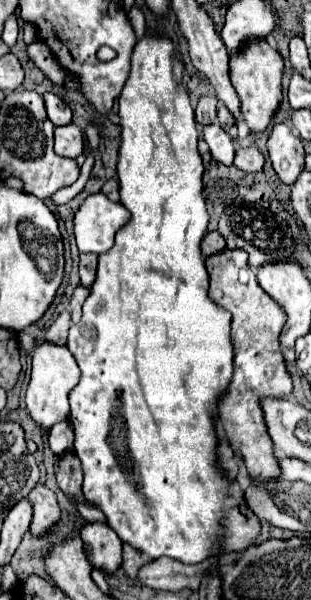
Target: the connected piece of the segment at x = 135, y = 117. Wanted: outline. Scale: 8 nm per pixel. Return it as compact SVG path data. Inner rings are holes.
M146 34L144 40L140 40L134 46L132 70L120 94L122 144L120 144L120 160L118 160L120 200L132 212L132 218L116 234L114 248L98 258L96 282L92 284L92 292L82 306L80 322L70 328L66 346L82 370L80 382L70 392L70 422L76 434L74 452L80 458L82 472L84 472L84 484L82 484L84 498L96 504L106 514L108 526L120 536L122 542L128 542L132 548L148 554L150 558L168 556L184 564L198 564L218 552L244 552L244 548L250 548L260 536L262 522L248 506L244 498L244 490L238 486L238 482L228 480L226 472L218 466L218 432L216 432L218 410L216 408L218 408L218 402L228 394L228 384L232 380L234 352L232 352L232 342L230 342L230 312L214 304L208 298L208 272L204 266L200 242L206 234L210 214L206 212L206 204L202 196L204 164L198 154L198 130L194 122L194 108L190 104L188 92L182 88L182 72L184 72L184 66L176 58L174 44L168 38L156 38L156 36Z

